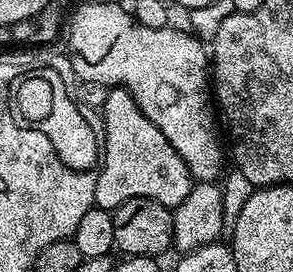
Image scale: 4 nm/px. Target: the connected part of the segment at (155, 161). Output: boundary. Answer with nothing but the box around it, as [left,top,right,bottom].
[95,88,193,210]

